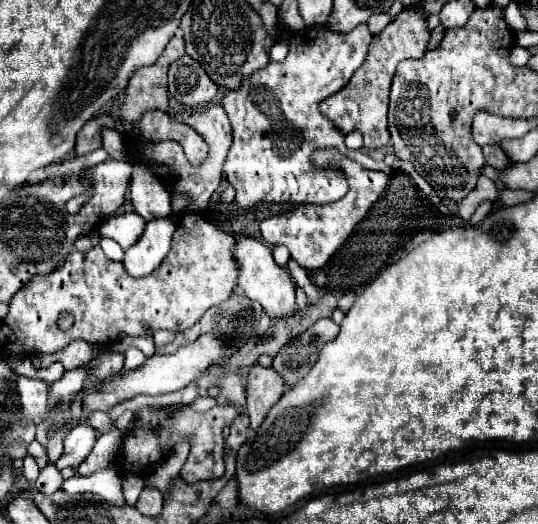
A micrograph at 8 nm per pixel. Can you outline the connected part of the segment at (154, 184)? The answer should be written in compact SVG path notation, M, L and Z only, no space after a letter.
M135 166L129 188L135 212L147 222L171 214L169 190L149 168Z

